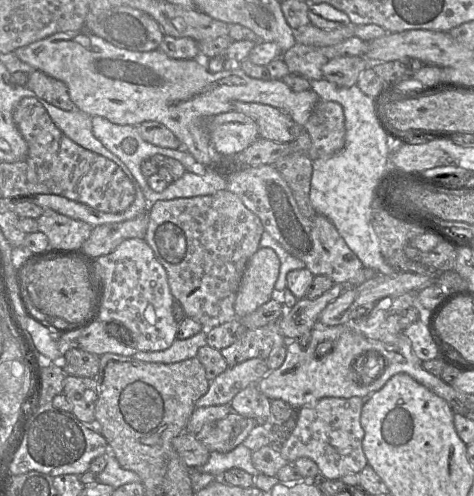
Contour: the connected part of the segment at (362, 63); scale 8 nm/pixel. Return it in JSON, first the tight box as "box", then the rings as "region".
{"box":[323,56,370,87],"region":[[[362,56],[333,58],[323,66],[323,78],[340,87],[351,87],[357,84],[360,74],[370,64]]]}

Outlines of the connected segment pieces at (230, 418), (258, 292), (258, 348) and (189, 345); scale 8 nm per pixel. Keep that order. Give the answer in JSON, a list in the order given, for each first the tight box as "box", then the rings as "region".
[{"box":[196,412,258,452],"region":[[[232,412],[223,419],[205,425],[196,437],[210,452],[229,452],[243,444],[256,425],[258,423],[254,418]]]},{"box":[234,247,279,317],"region":[[[260,247],[250,257],[234,303],[237,317],[254,312],[277,296],[274,286],[279,276],[279,268],[279,257],[271,248]]]},{"box":[220,320,287,366],"region":[[[278,320],[263,327],[247,329],[232,345],[220,350],[228,366],[248,359],[267,360],[273,349],[287,345],[287,339],[278,327]]]},{"box":[133,330,207,364],"region":[[[206,330],[187,339],[175,339],[173,344],[162,351],[140,351],[135,348],[133,358],[153,363],[172,364],[197,357],[199,348],[207,344]]]}]

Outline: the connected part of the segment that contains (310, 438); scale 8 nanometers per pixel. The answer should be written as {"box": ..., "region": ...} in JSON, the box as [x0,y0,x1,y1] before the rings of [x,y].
{"box":[280,397,367,479],"region":[[[325,397],[297,410],[294,430],[280,447],[282,456],[293,464],[298,458],[313,460],[320,473],[328,479],[341,479],[347,474],[358,474],[367,465],[362,441],[364,430],[360,423],[362,407],[367,398]]]}

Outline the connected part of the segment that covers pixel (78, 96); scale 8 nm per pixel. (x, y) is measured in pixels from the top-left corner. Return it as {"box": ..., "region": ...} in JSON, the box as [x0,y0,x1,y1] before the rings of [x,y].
{"box":[14,28,320,171],"region":[[[84,28],[79,31],[53,34],[20,47],[14,53],[21,61],[31,65],[34,69],[63,82],[67,86],[70,99],[76,105],[77,110],[91,117],[106,118],[117,125],[138,126],[145,121],[159,122],[171,130],[181,145],[184,145],[185,150],[210,171],[213,171],[222,160],[212,148],[208,120],[215,115],[232,111],[234,102],[272,106],[288,114],[301,127],[304,127],[314,108],[320,102],[319,96],[311,88],[302,92],[294,92],[283,79],[255,79],[246,75],[239,64],[231,70],[211,73],[202,58],[181,60],[170,58],[159,49],[147,52],[121,49]]]}

